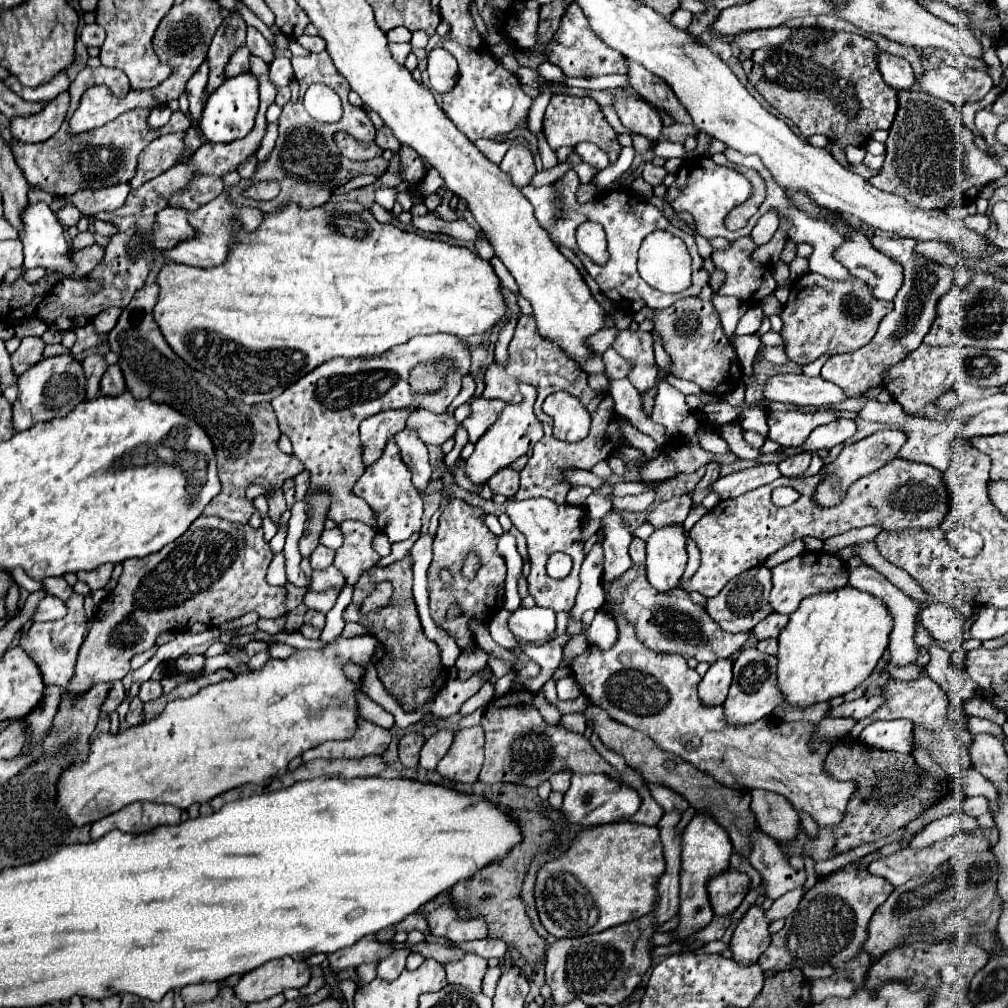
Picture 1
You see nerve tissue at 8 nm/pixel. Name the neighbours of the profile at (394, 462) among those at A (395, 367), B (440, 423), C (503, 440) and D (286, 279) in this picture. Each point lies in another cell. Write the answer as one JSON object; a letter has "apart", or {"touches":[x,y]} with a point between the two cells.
{"A":{"touches":[365,501]},"B":"apart","C":"apart","D":"apart"}

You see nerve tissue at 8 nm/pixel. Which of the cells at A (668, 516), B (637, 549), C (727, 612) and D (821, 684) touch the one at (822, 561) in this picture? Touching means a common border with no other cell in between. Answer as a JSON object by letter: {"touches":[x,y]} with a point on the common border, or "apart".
{"A":"apart","B":"apart","C":{"touches":[769,591]},"D":{"touches":[816,594]}}

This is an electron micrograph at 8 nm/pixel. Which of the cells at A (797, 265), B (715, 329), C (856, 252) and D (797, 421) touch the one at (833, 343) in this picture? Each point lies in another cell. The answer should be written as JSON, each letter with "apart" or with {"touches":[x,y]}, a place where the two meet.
{"A":{"touches":[800,277]},"B":"apart","C":{"touches":[871,291]},"D":"apart"}

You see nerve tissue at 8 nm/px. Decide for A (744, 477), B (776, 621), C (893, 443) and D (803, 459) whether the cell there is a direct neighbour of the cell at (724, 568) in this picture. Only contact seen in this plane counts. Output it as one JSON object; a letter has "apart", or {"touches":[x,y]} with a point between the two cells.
{"A":{"touches":[751,490]},"B":"apart","C":{"touches":[847,488]},"D":{"touches":[789,476]}}

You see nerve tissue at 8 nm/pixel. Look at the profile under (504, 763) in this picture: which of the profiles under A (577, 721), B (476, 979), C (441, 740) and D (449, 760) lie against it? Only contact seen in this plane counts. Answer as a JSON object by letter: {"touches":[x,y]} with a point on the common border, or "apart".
{"A":{"touches":[569,731]},"B":"apart","C":"apart","D":{"touches":[483,750]}}

